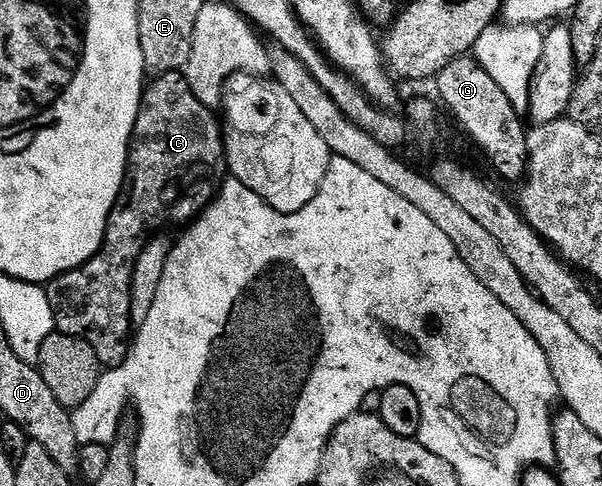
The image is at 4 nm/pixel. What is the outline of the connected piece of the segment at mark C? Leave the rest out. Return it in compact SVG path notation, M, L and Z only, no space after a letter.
M169 71L151 78L142 92L142 104L136 117L134 132L130 138L130 155L126 159L126 179L122 182L122 192L114 203L112 213L108 217L106 232L98 252L84 265L71 271L65 271L46 287L46 296L54 310L54 326L63 335L80 337L80 341L88 341L92 349L96 349L96 357L103 368L121 368L126 360L127 343L132 335L130 306L132 305L132 273L136 269L136 261L146 248L158 227L166 219L166 214L182 199L182 186L194 179L194 203L198 209L205 208L206 190L222 186L228 175L226 166L226 140L224 127L211 108L206 107L192 93L192 85L188 85L182 71Z

